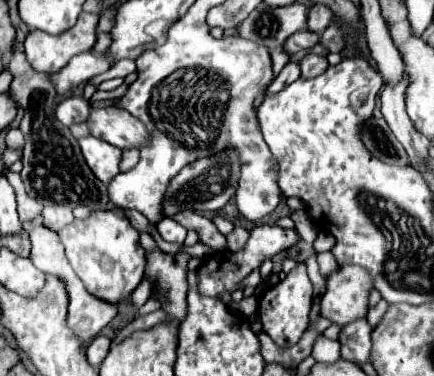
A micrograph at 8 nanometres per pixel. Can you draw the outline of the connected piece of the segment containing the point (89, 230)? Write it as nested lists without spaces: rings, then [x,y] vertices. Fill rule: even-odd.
[[[111,209],[93,211],[87,219],[75,219],[59,231],[59,239],[65,245],[71,267],[91,295],[97,295],[109,303],[119,303],[141,283],[147,253],[139,243],[139,231],[131,227],[121,209],[115,213]]]

